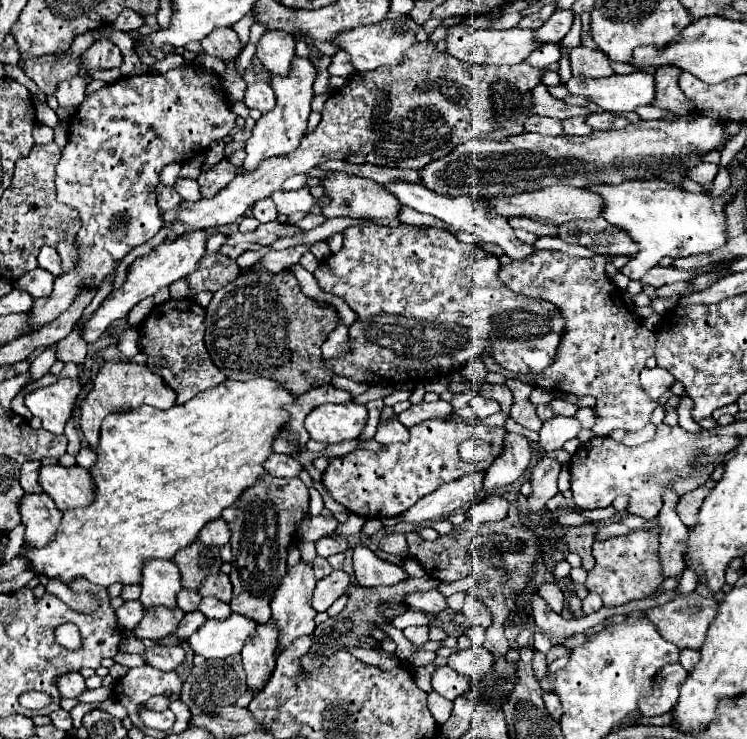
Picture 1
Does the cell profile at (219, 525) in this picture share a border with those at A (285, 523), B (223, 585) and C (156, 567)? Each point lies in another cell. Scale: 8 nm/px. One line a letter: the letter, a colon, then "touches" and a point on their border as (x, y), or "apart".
A: touches (228, 527)
B: apart
C: apart

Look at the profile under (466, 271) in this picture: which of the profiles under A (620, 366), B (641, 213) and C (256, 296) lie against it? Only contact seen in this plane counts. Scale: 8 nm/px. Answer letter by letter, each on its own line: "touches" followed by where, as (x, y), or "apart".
A: touches (538, 299)
B: apart
C: touches (330, 367)

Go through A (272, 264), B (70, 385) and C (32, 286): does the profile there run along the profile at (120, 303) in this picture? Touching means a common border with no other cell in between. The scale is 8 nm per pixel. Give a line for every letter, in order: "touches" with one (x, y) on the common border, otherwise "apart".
A: apart
B: apart
C: apart

